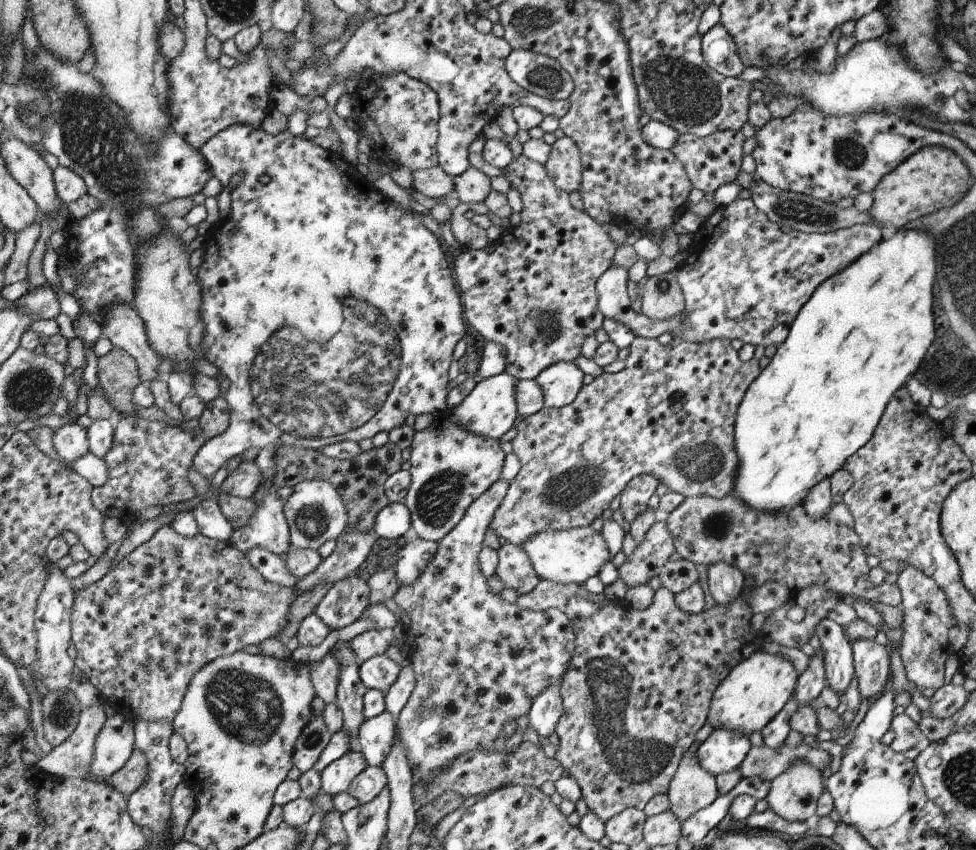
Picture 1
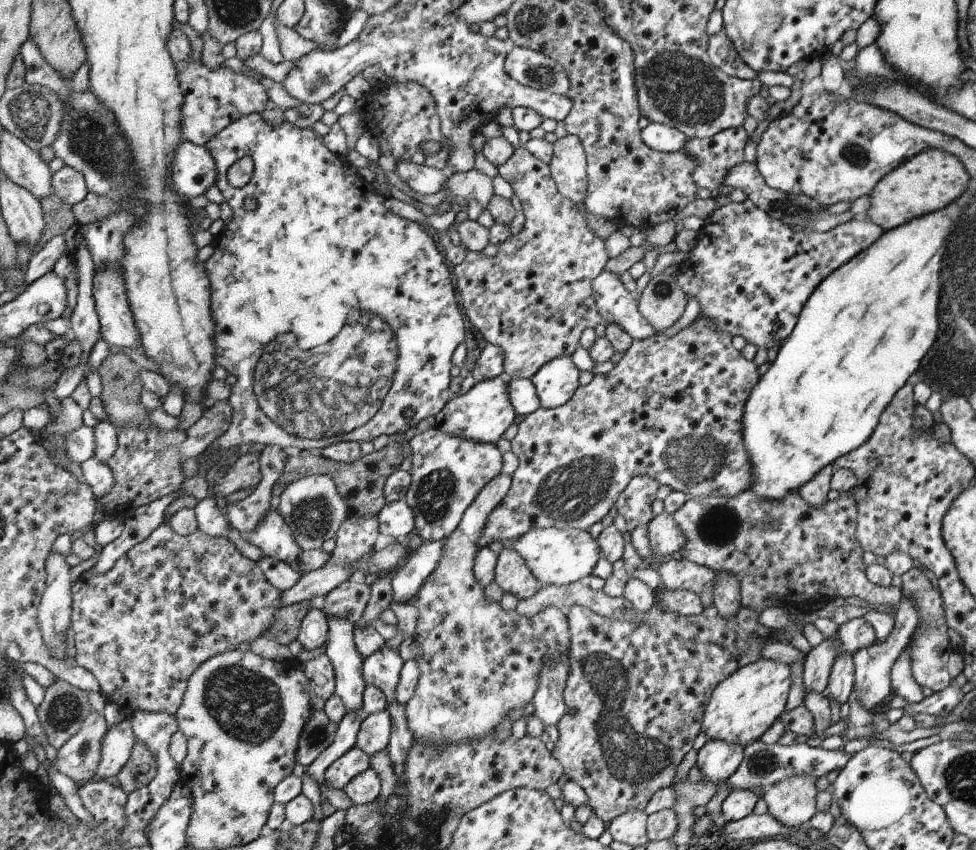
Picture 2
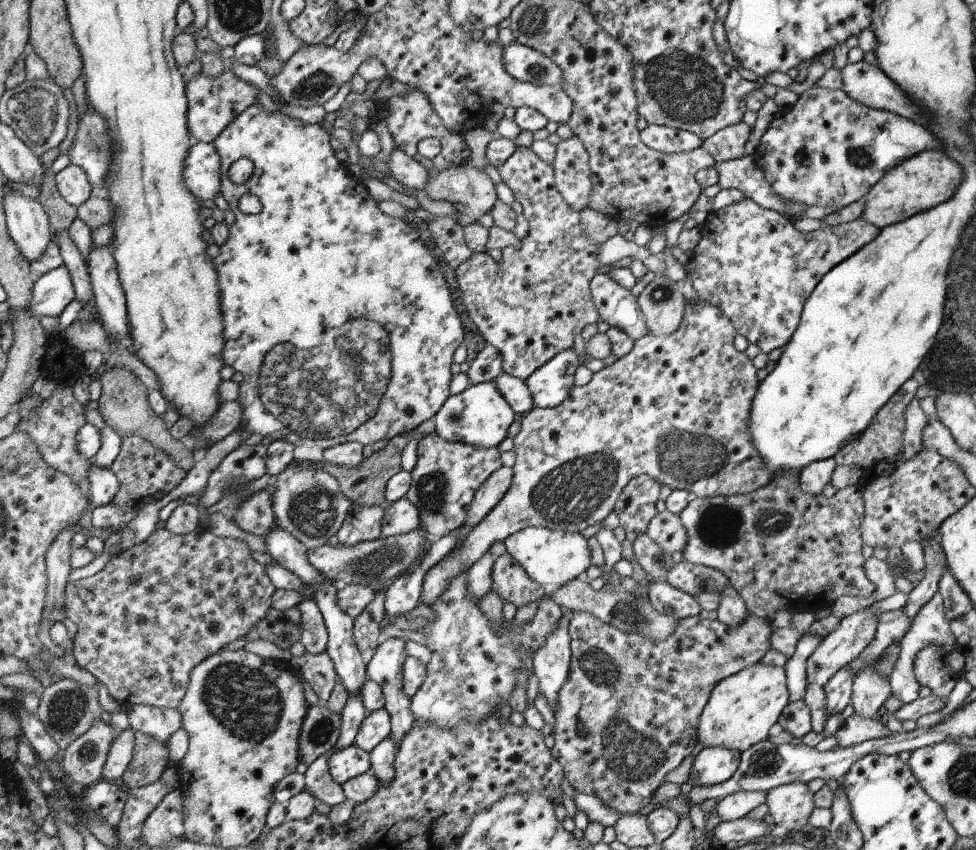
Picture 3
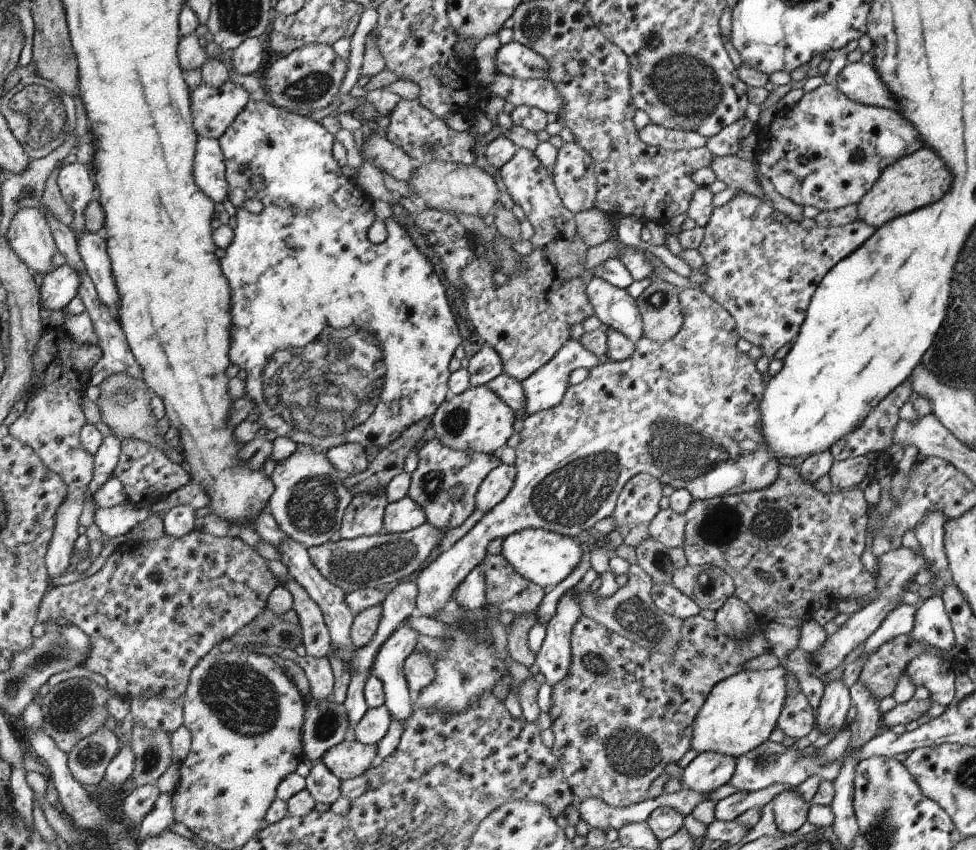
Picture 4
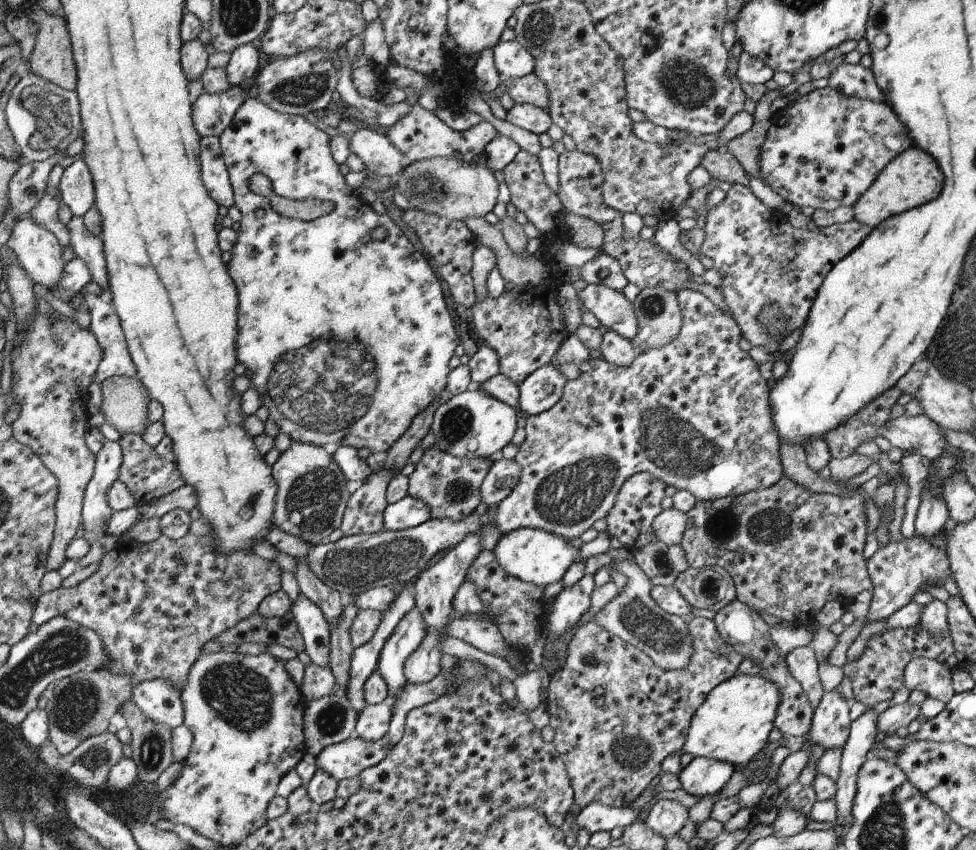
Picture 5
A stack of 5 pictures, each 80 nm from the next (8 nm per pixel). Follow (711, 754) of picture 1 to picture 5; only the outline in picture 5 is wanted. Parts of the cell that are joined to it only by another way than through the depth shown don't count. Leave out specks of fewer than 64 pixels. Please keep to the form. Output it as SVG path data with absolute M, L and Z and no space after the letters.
M694 757L692 761L681 770L679 773L679 781L681 782L681 788L692 796L698 796L701 798L706 794L716 795L726 785L732 774L734 774L734 768L731 764L717 761L706 757Z

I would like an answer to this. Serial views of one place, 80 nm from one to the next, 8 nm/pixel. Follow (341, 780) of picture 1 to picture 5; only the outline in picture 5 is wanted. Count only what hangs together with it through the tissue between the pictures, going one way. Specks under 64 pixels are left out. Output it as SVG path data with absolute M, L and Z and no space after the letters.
M353 735L318 752L315 763L327 775L341 781L358 777L362 771L376 766L391 750L391 738L388 735L375 741Z

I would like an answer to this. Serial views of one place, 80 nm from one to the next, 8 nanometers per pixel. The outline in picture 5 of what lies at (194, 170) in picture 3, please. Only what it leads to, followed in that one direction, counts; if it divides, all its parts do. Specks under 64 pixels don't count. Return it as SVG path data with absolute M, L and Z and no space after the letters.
M201 137L201 177L205 187L219 205L230 208L236 203L229 171L222 159L220 139L218 137Z

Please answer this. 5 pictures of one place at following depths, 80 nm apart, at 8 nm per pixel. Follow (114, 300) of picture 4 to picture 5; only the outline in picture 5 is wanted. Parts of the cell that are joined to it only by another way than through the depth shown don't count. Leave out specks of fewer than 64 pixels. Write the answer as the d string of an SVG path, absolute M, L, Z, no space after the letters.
M72 215L66 226L69 232L69 244L75 248L75 256L85 260L92 275L91 280L96 281L103 288L103 291L109 289L102 238L94 236L86 228L83 217Z

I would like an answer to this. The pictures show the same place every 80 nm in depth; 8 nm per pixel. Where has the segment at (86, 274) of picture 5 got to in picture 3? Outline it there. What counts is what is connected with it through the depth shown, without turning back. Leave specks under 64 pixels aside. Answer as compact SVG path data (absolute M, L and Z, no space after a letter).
M63 264L36 279L29 311L38 318L60 316L75 299L69 270Z

